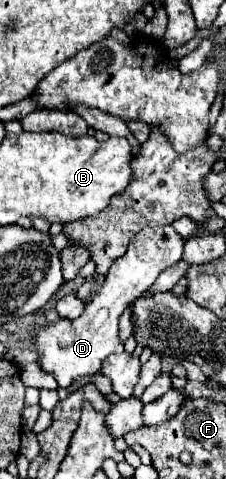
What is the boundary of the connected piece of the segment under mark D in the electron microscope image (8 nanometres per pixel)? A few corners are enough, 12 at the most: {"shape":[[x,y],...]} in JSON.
{"shape":[[171,226],[133,236],[77,320],[31,328],[25,346],[61,388],[115,352],[119,316],[183,238]]}

